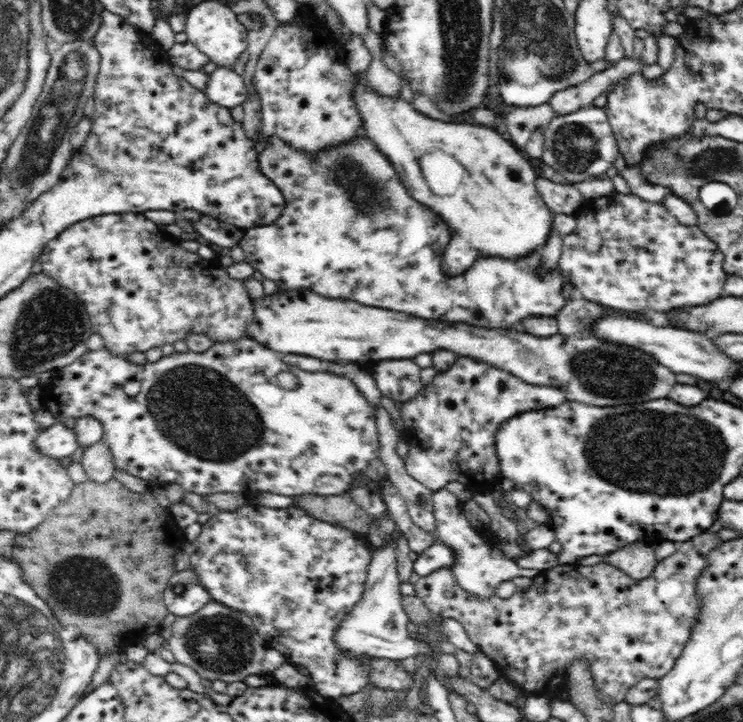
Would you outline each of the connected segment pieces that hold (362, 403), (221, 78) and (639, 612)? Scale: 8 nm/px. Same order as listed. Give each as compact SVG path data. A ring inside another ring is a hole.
M240 338L234 342L213 342L206 352L172 353L162 356L158 362L147 362L143 365L134 365L122 356L112 354L107 348L87 350L78 360L68 366L55 369L53 376L43 387L43 407L46 408L58 420L65 416L70 418L82 418L85 416L96 417L102 423L104 436L102 442L108 443L112 451L116 470L124 470L132 476L138 476L147 480L151 485L155 484L179 484L185 492L193 492L199 495L216 494L216 492L239 492L245 496L256 496L260 492L272 492L282 496L322 495L332 496L342 494L349 490L354 474L364 470L368 462L379 458L379 434L377 429L374 408L358 392L358 388L352 384L349 378L340 378L334 374L324 372L304 372L294 365L286 364L278 358L276 351L256 342L250 338ZM290 372L298 378L300 390L287 390L278 384L278 374Z
M217 67L209 74L203 91L212 102L229 109L241 106L248 98L248 89L244 86L243 77L233 68Z
M704 532L700 535L686 540L686 542L679 543L676 552L672 556L668 556L656 565L656 568L652 570L648 578L644 580L634 580L630 578L625 572L622 572L619 568L614 568L611 564L608 564L604 560L601 563L593 566L577 565L576 563L561 564L542 570L538 572L538 576L534 576L532 584L522 593L514 593L510 598L500 598L498 595L488 596L488 598L477 598L472 596L469 592L466 592L456 580L451 568L440 568L428 576L421 576L418 581L413 585L415 588L415 595L424 601L424 605L436 615L439 615L443 619L452 618L456 619L468 633L470 641L480 648L488 657L493 661L501 679L510 681L513 685L518 686L524 692L529 694L545 693L546 695L559 694L561 691L566 690L566 672L568 665L574 659L586 659L588 665L591 666L591 674L594 678L596 690L600 692L604 702L613 705L617 702L625 700L625 696L630 688L636 686L638 682L641 682L646 678L662 679L668 672L673 670L676 660L680 658L680 654L684 651L686 644L690 641L693 627L699 620L701 609L703 606L700 604L700 599L696 595L696 580L698 576L704 572L706 568L706 556L718 546L722 544L723 540L720 539L716 533Z

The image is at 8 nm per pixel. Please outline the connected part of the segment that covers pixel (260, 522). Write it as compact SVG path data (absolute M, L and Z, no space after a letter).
M256 503L255 505L242 506L234 512L220 511L217 515L210 517L204 524L201 524L201 533L195 540L196 551L190 556L190 568L198 575L202 586L210 593L212 601L222 603L226 608L240 612L248 616L260 637L265 641L268 649L273 648L280 651L283 660L293 665L301 665L311 676L311 689L320 693L322 697L329 697L330 700L340 698L340 696L348 696L360 692L364 686L369 684L370 677L370 661L372 656L360 656L354 658L349 652L336 649L336 641L334 641L334 633L338 626L342 624L344 618L352 612L352 608L362 598L365 591L365 582L367 572L372 558L372 552L368 550L364 539L360 537L360 533L354 533L343 526L336 524L328 524L323 520L314 518L309 512L290 505L286 508L273 509Z

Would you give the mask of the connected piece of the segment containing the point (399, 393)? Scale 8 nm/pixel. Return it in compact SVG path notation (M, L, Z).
M384 360L369 369L380 392L398 404L411 401L423 386L421 368L413 360Z

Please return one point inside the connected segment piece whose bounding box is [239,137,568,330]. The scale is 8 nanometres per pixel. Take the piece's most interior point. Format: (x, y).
(350, 230)

